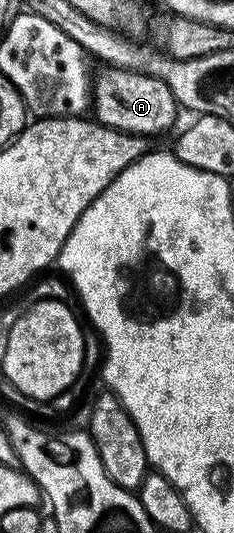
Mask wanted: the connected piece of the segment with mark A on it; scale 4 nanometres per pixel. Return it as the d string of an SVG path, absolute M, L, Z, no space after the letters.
M104 68L100 75L95 75L90 86L90 102L96 105L95 121L101 126L110 126L114 130L123 130L126 134L139 134L141 136L153 136L152 134L164 134L176 122L176 110L178 103L176 94L168 83L162 79L152 78L150 75L136 74L133 71L115 68Z

